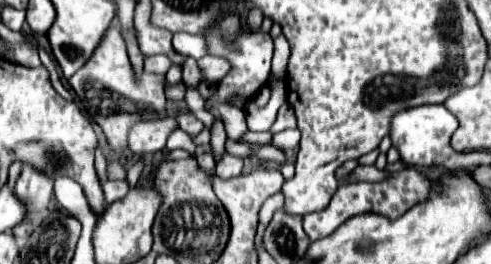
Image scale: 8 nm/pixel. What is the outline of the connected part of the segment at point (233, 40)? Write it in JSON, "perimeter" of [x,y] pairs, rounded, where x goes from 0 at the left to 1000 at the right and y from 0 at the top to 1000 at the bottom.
{"perimeter":[[[458,68],[446,91],[446,114],[438,129],[418,136],[422,159],[430,159],[430,197],[438,212],[458,212],[470,235],[470,273],[446,311],[446,333],[430,379],[418,386],[418,409],[430,402],[434,379],[462,386],[466,364],[491,356],[491,364],[515,364],[527,333],[536,333],[552,280],[552,220],[556,220],[556,152],[548,129],[491,129],[487,121],[487,68]]]}

